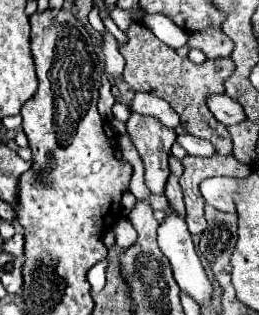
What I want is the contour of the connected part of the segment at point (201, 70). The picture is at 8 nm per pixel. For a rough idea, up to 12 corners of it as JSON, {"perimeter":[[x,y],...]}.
{"perimeter":[[129,25],[123,79],[165,99],[187,133],[231,155],[231,135],[211,115],[235,69],[197,65],[145,25]]}

